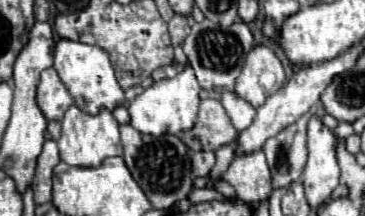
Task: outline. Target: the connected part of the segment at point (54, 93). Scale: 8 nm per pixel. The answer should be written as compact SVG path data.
M53 67L41 73L39 85L37 85L37 105L47 119L55 119L55 121L61 121L67 107L73 105L71 93L67 91L67 87L63 85L63 81L59 79Z

